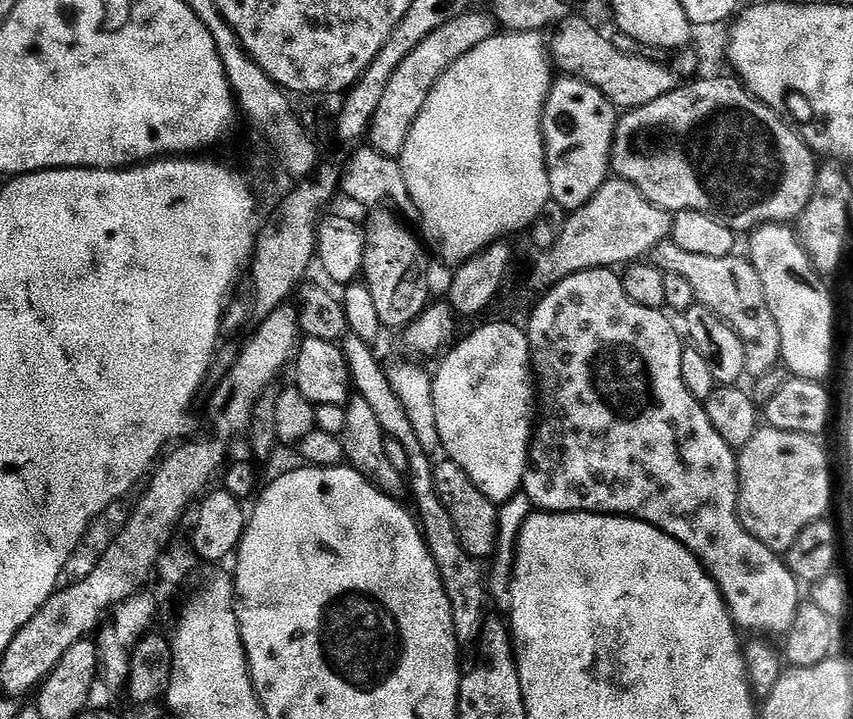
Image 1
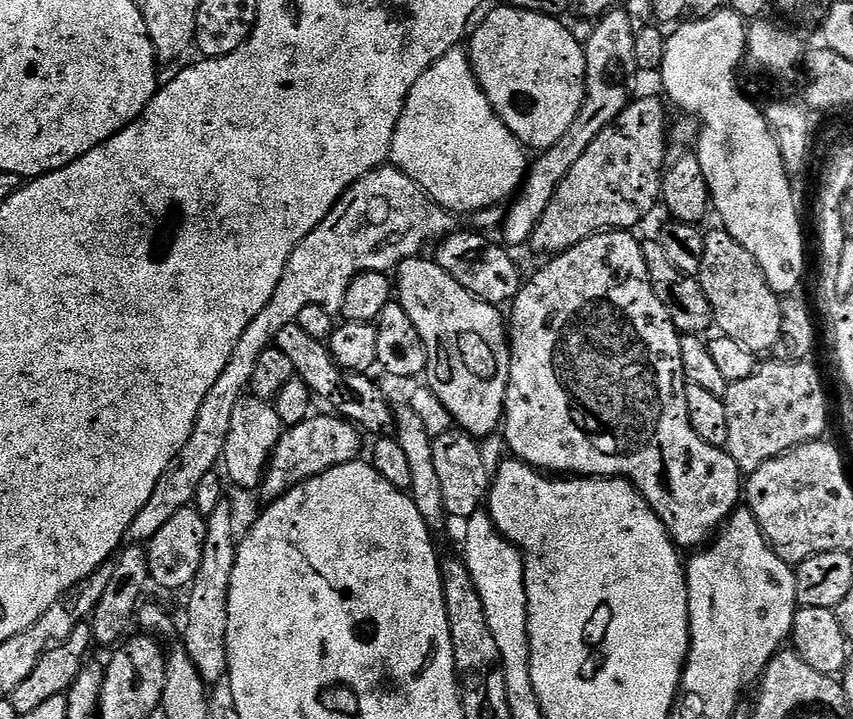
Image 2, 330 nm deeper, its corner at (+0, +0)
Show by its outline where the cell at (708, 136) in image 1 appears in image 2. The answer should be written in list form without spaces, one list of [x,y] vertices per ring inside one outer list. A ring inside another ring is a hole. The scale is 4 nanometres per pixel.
[[[652,96],[640,99],[633,99],[612,124],[590,142],[586,154],[582,154],[582,158],[570,166],[570,174],[562,178],[530,241],[530,248],[541,252],[544,258],[559,256],[600,232],[635,229],[635,224],[642,223],[651,214],[652,207],[661,203],[662,173],[669,159],[668,112],[663,99],[655,100]]]

